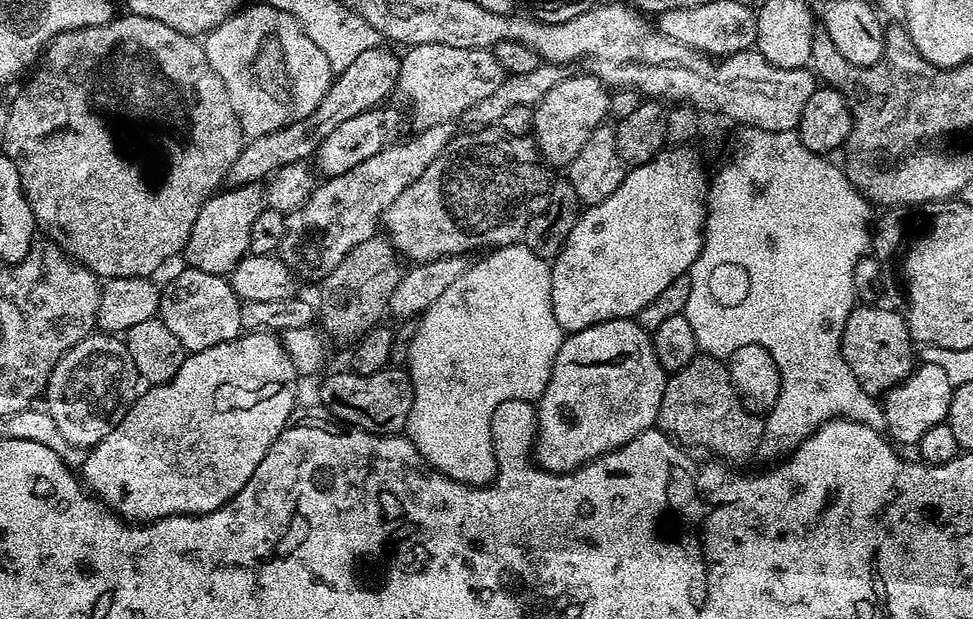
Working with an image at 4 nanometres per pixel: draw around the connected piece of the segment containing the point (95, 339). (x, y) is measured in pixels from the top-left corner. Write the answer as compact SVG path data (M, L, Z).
M89 334L69 352L64 353L64 357L56 363L42 400L48 414L58 424L58 429L62 430L66 442L73 448L87 450L92 445L102 442L106 434L110 434L110 430L114 430L114 426L118 426L124 420L124 415L136 402L136 384L140 383L140 376L136 373L136 367L128 353L128 345L123 339L110 334Z

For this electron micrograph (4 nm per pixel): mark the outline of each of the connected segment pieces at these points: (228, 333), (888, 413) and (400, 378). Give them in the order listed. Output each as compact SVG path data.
M191 266L185 269L185 272L178 273L168 285L163 285L158 319L178 337L178 342L182 342L184 351L188 354L235 340L242 332L242 301L232 291L229 281L215 272L203 272Z
M925 362L913 367L910 375L898 386L891 388L883 397L882 407L884 417L888 423L887 435L897 445L919 445L922 434L926 434L926 430L930 430L930 426L938 426L947 421L948 411L950 410L950 398L953 395L954 387L946 370L942 370L938 365Z
M396 366L370 375L345 370L328 375L318 390L318 396L330 410L329 415L337 421L376 435L395 435L407 427L411 417L412 379L405 369Z

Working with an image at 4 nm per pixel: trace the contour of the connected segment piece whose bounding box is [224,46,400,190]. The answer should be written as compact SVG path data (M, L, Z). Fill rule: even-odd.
M383 46L367 48L358 58L354 58L354 62L350 62L350 66L346 66L344 72L339 73L338 78L333 79L328 93L306 120L296 120L270 134L249 139L224 176L224 184L232 190L247 187L258 183L256 181L263 177L264 180L284 165L309 159L324 137L338 130L346 118L354 118L383 105L387 101L384 99L393 95L399 76L400 56L397 53L387 52Z

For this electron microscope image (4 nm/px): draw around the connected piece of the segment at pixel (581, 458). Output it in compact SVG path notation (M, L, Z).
M635 319L607 320L571 333L560 345L544 393L535 405L538 429L534 445L535 463L545 472L573 472L589 460L598 460L615 448L621 448L657 423L665 379L664 367L654 354L651 335L643 332Z

